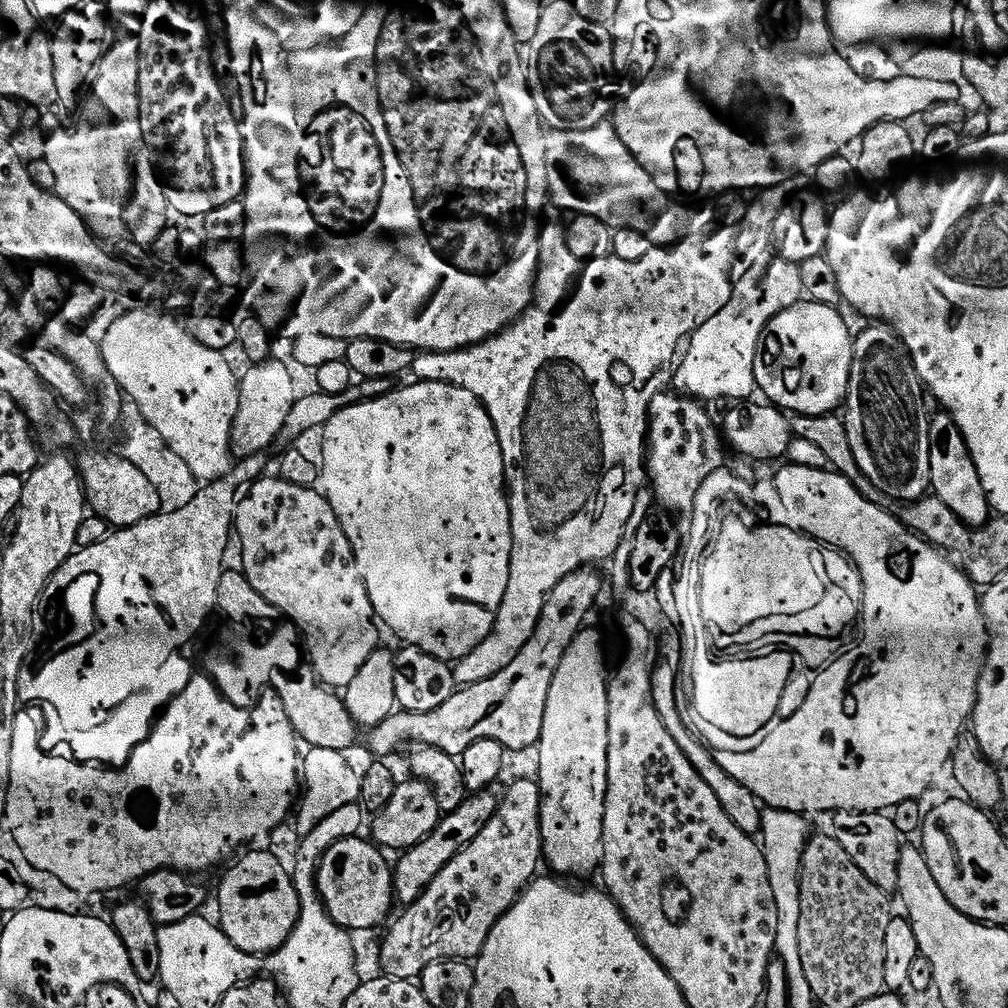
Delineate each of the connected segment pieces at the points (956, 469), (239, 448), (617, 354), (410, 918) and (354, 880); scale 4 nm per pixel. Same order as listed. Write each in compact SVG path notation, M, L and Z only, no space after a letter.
M943 410L937 411L937 413L937 416L933 415L930 420L931 491L938 498L942 498L942 502L946 502L946 506L950 506L950 510L954 510L954 514L958 514L958 518L962 518L962 522L966 522L969 528L981 528L990 519L990 509L986 490L982 490L982 478L978 478L978 466L974 466L974 458L958 430L956 421Z
M276 358L264 363L253 363L249 372L239 377L240 402L238 414L232 427L232 447L241 457L258 456L267 453L268 447L279 441L282 426L290 418L298 399L296 380L292 372Z
M800 178L788 180L785 184L779 184L773 188L763 189L755 201L749 203L746 218L733 228L717 227L717 232L708 232L705 236L693 234L684 240L671 246L653 246L650 254L642 258L642 262L622 262L615 258L602 260L579 260L570 252L568 245L568 229L564 224L552 220L540 229L540 267L536 273L536 290L532 297L532 304L519 320L505 328L504 331L483 340L481 344L475 344L462 350L453 352L421 352L413 359L410 376L413 381L425 380L426 382L446 382L450 386L462 386L462 390L470 390L478 402L490 414L490 418L496 427L496 433L502 446L502 458L504 459L504 482L508 485L508 505L512 515L512 561L510 562L510 582L506 588L506 598L502 600L502 606L496 615L494 626L490 634L470 654L466 654L461 660L455 661L457 685L467 686L486 682L494 674L506 670L518 654L530 642L534 630L540 621L542 610L546 606L546 598L570 574L587 569L589 566L600 566L603 562L611 561L616 555L618 546L624 540L626 526L630 522L630 514L634 514L634 506L638 494L646 484L646 453L649 447L649 417L651 414L651 402L654 397L663 393L674 380L673 372L678 364L678 353L682 345L691 337L696 329L701 328L726 302L730 302L736 283L742 277L755 273L769 259L768 251L774 248L772 235L774 234L774 222L778 222L778 214L797 194L805 191L805 181Z
M535 779L532 780L516 780L509 788L508 793L503 793L500 808L494 814L494 818L486 826L486 830L482 830L482 834L478 834L478 838L474 838L474 842L470 842L470 846L466 846L461 852L455 856L453 860L447 864L442 870L442 874L438 874L438 878L434 878L434 882L430 882L430 886L424 889L423 894L412 904L407 905L403 909L404 912L396 921L391 921L392 929L384 938L384 945L380 948L380 969L383 975L392 977L393 980L410 980L415 981L426 970L426 966L430 966L430 962L438 962L439 960L466 960L471 961L479 956L482 946L486 946L486 938L490 938L490 930L494 930L494 926L499 920L507 914L514 906L516 899L520 897L520 893L537 879L538 873L542 868L544 860L544 843L542 842L542 830L540 829L540 807L542 806L542 798L544 795L540 792L540 785Z
M359 835L346 837L342 841L335 842L325 851L321 858L320 869L318 869L316 882L320 896L324 900L325 909L330 918L338 926L345 928L352 934L368 932L376 928L384 919L389 919L388 911L394 908L394 868L383 851L371 839L362 840Z

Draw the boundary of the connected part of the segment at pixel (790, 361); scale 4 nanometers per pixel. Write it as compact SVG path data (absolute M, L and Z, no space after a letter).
M801 302L782 310L770 321L754 362L756 388L764 391L765 401L798 416L826 416L847 401L854 332L848 329L840 311L839 307Z

